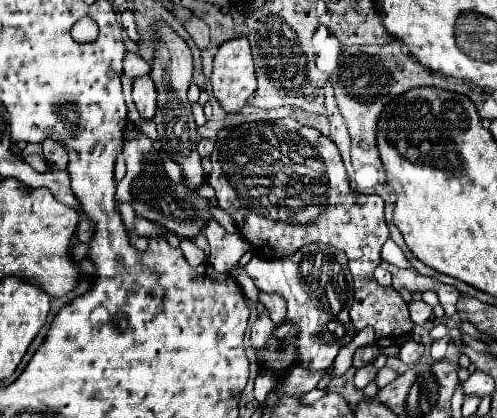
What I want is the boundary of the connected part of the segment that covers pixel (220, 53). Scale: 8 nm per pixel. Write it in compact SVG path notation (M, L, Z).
M246 37L222 43L214 57L212 95L226 113L240 113L256 91L256 71Z

